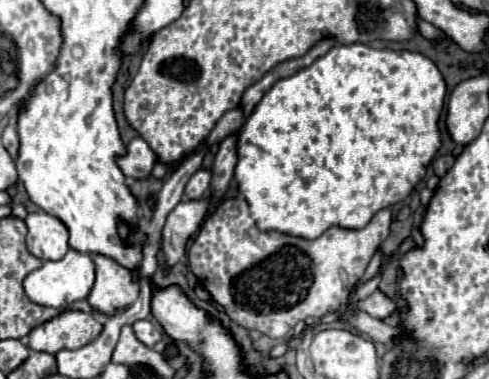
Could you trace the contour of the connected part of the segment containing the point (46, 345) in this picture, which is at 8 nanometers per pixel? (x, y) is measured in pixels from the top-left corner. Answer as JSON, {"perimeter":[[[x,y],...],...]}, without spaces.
{"perimeter":[[[64,310],[50,322],[36,326],[28,334],[28,348],[38,352],[56,354],[62,348],[76,350],[92,342],[102,332],[102,322],[82,310]]]}

